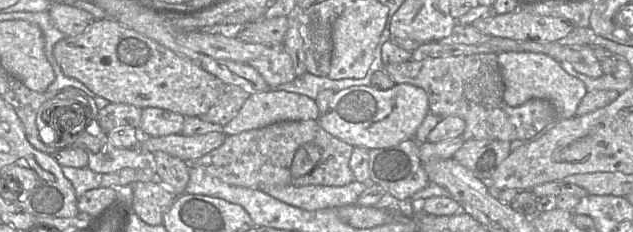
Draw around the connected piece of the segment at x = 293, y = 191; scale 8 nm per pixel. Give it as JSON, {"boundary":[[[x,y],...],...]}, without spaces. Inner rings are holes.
{"boundary":[[[353,181],[345,186],[263,186],[261,191],[288,205],[307,211],[357,204],[367,184]]]}

